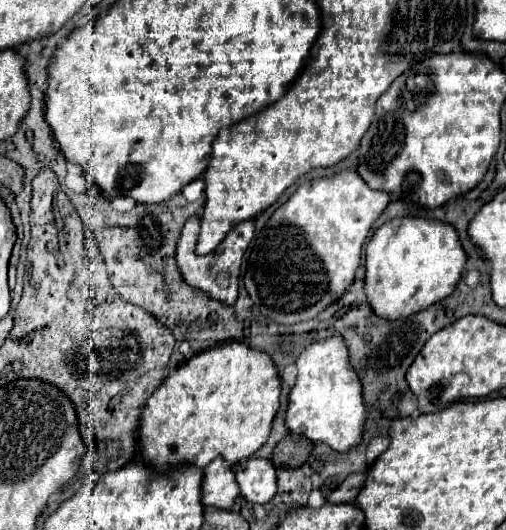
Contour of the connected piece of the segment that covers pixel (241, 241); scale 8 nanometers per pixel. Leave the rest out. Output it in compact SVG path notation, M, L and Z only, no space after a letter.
M191 216L191 220L185 222L185 228L181 232L181 238L177 242L177 264L179 264L179 270L185 278L187 284L191 284L193 288L199 288L203 292L207 292L211 298L217 298L217 300L223 300L225 304L233 304L237 300L237 286L239 286L239 268L241 268L241 260L243 260L243 254L245 254L245 248L249 246L251 238L253 238L253 230L255 230L255 224L253 220L245 220L245 222L239 222L223 240L221 244L207 256L199 256L195 252L197 248L197 238L199 238L199 228L201 228L201 222L199 222L199 216Z

